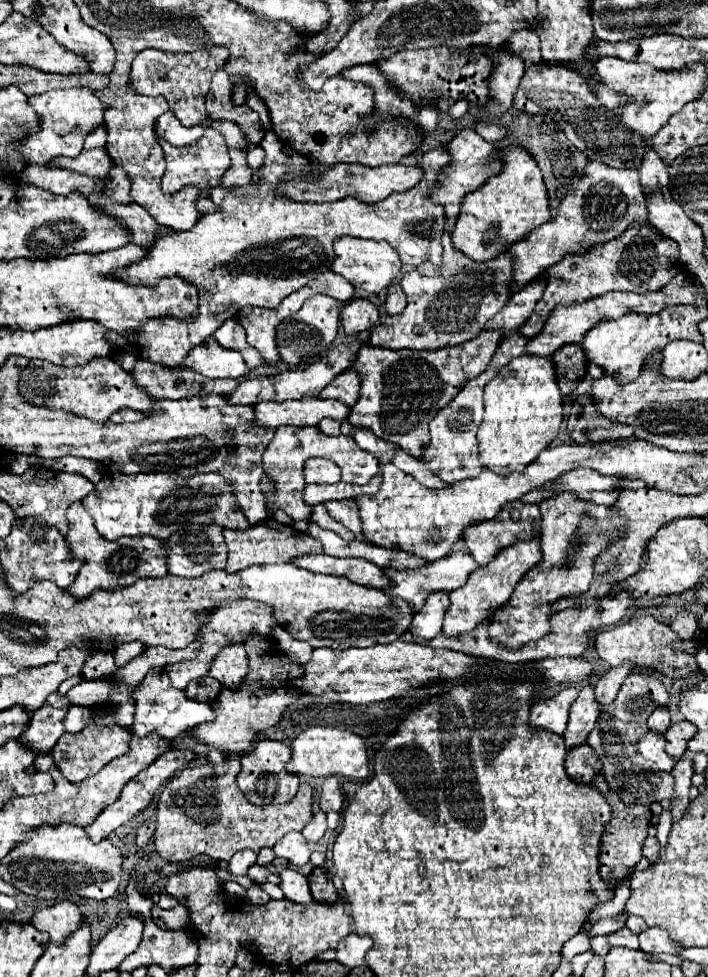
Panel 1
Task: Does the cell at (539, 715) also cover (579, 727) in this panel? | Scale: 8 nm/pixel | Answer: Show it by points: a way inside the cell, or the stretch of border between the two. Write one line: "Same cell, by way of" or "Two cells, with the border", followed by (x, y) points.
Two cells, with the border (563, 735), (568, 725), (571, 705), (578, 697), (580, 688)

